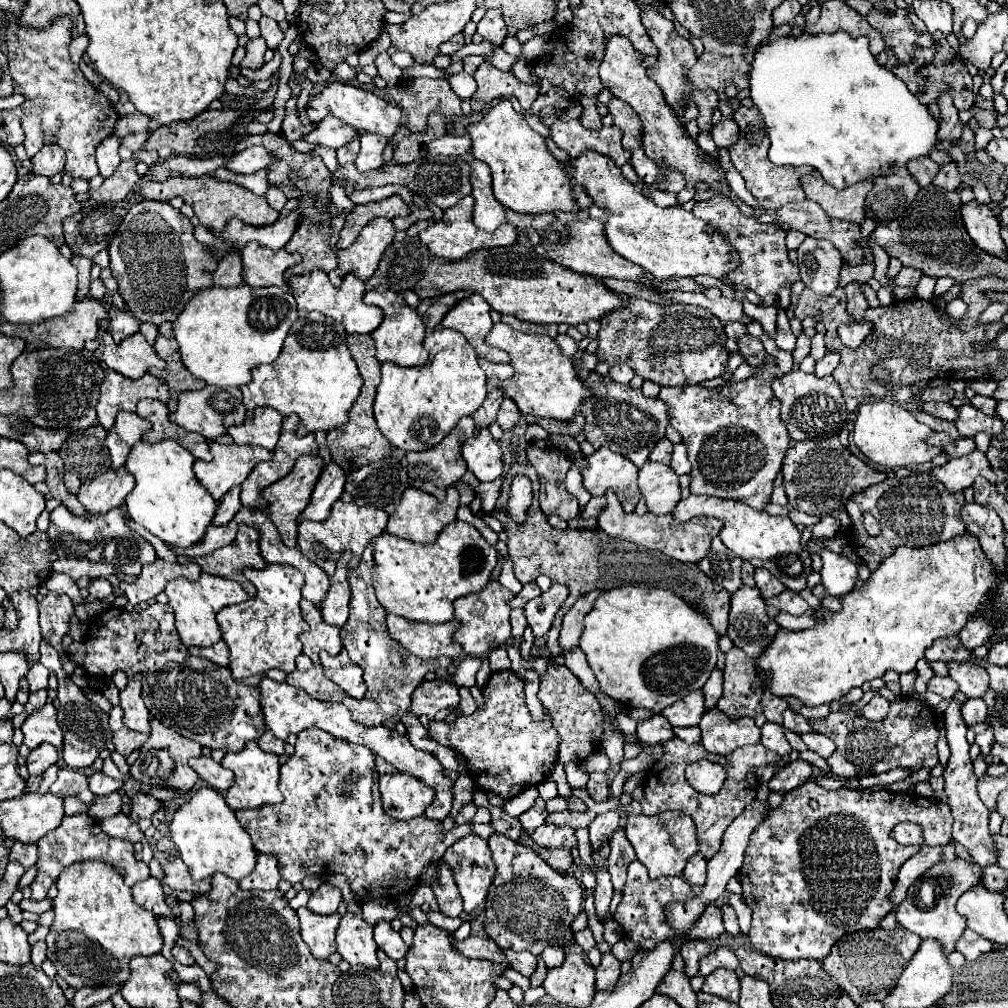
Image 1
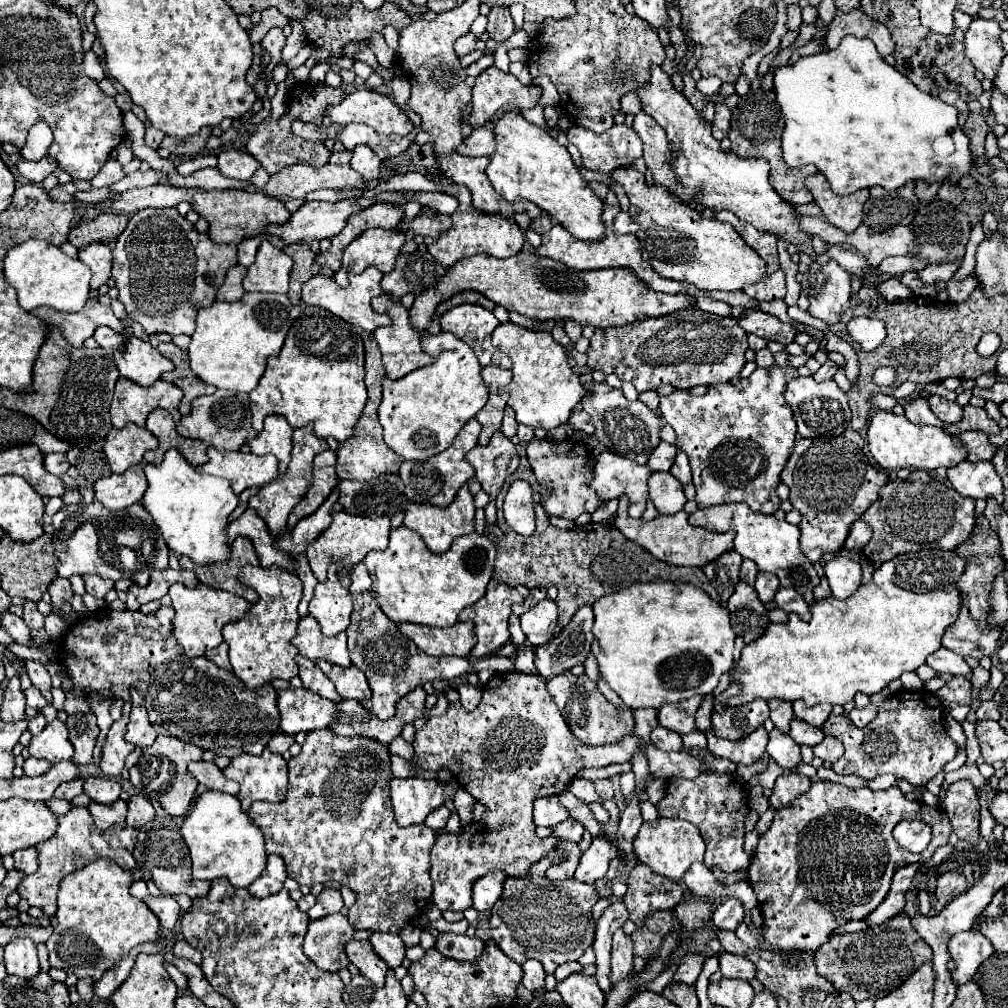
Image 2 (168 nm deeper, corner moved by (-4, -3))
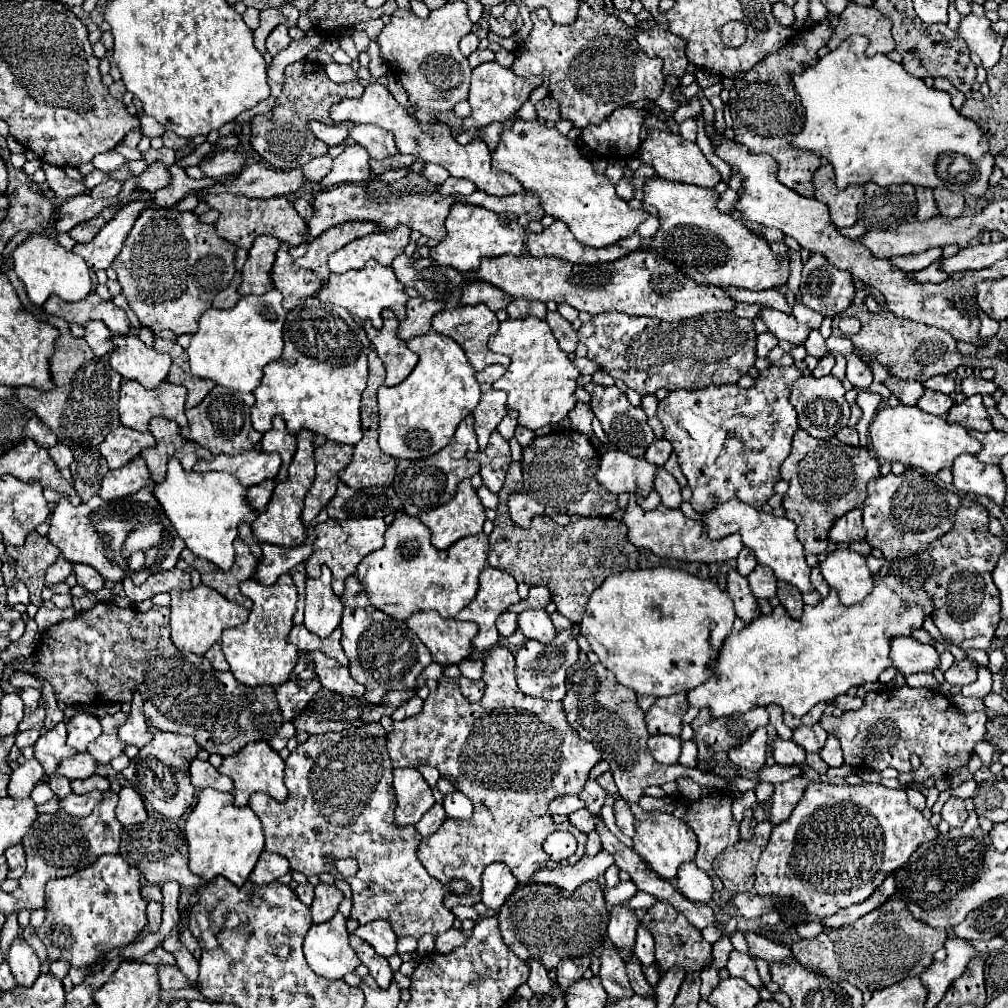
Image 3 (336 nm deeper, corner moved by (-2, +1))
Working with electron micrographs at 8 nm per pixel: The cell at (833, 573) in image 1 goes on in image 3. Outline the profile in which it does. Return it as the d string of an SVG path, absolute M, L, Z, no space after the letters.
M854 550L828 552L826 560L820 562L820 572L830 588L838 590L846 606L864 600L872 590L872 574L866 558Z

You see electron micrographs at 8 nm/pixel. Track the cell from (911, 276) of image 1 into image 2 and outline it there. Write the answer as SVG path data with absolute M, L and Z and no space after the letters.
M962 260L960 262L948 262L948 264L930 264L920 272L920 280L926 284L936 284L942 280L948 282L960 266L962 266Z

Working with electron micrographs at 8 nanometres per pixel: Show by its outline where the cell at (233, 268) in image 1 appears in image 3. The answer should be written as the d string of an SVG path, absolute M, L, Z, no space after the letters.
M236 272L234 278L232 278L232 282L230 282L222 292L216 294L216 298L214 298L214 308L234 308L234 306L236 306L236 302L240 300L240 294L238 294L240 280L242 280L242 278L240 278L240 272Z

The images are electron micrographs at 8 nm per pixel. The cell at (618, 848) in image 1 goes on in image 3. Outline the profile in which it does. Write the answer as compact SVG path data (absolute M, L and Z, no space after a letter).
M578 660L574 666L570 666L568 678L566 678L566 690L568 692L562 700L562 704L564 704L568 724L578 732L580 738L592 742L598 750L602 750L604 760L610 764L610 772L614 774L614 782L618 786L618 796L624 802L636 804L642 798L646 786L662 786L680 776L696 778L704 786L712 786L712 788L720 788L720 790L738 790L740 794L750 788L756 788L756 782L740 778L740 776L722 778L718 774L704 772L698 768L684 768L682 764L666 766L666 764L660 764L658 760L654 760L654 756L650 754L650 750L646 746L650 734L644 724L644 712L636 704L636 694L630 688L618 684L616 678L600 662L590 664L590 662Z

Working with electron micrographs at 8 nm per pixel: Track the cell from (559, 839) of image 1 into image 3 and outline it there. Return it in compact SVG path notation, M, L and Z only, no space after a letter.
M586 808L576 810L576 812L570 814L568 818L570 818L570 824L574 824L574 826L576 826L580 832L584 832L584 834L592 832L594 826L596 826L596 818L594 818Z

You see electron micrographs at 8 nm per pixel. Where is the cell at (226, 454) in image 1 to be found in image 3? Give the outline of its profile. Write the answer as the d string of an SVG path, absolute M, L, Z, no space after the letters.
M248 450L238 456L214 456L210 462L198 460L194 466L194 472L208 472L208 470L220 470L234 474L242 486L254 486L262 480L276 478L280 470L280 456L276 452L266 454L258 450Z

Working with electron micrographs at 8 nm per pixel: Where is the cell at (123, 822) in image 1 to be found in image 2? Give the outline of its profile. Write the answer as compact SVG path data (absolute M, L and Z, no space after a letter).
M116 800L112 804L98 804L98 802L90 802L88 804L88 810L94 818L94 824L98 828L108 828L108 826L114 826L114 824L120 824L124 826L124 818L126 818L126 802L124 800Z

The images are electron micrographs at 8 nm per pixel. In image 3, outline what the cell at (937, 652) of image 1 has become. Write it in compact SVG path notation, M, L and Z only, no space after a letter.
M970 498L962 500L958 518L954 522L954 530L950 530L950 534L946 534L938 542L934 542L934 546L930 546L930 550L924 550L922 558L934 564L934 574L928 576L928 580L926 580L926 592L930 596L934 596L934 604L936 604L934 624L938 626L940 634L944 636L944 640L948 644L960 646L962 650L972 650L972 648L990 650L994 630L1000 622L1000 598L998 598L998 588L992 582L992 570L998 562L998 556L1004 550L1006 550L1006 544L998 536L990 534L990 530L988 530L988 510Z

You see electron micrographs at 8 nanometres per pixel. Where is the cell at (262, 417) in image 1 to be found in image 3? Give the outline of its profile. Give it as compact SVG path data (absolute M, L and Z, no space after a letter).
M282 418L272 420L272 428L262 436L260 446L262 446L262 450L278 452L282 456L282 466L280 466L280 472L278 472L276 480L286 480L288 464L290 464L290 460L296 452L296 438L292 434L288 434L286 424L284 424Z

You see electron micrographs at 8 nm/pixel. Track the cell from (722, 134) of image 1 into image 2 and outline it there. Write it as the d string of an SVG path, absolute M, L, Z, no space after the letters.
M716 102L714 104L716 106L716 116L714 116L714 122L712 122L712 132L714 132L714 138L716 140L722 140L724 136L728 136L728 130L730 130L730 110L724 106L724 104L720 104L720 102Z

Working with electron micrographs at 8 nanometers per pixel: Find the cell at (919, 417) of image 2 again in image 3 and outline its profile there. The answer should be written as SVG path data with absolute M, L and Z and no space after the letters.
M892 378L892 380L888 380L888 388L900 400L900 404L906 404L906 406L916 406L920 396L924 394L924 386L914 380Z

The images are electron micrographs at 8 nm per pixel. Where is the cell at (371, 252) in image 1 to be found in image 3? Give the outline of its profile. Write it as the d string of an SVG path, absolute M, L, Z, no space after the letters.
M396 226L396 230L380 230L368 236L352 240L348 246L336 250L328 258L328 268L332 272L348 272L350 268L362 268L370 258L382 266L390 266L396 256L404 252L410 242L410 230L406 226Z

